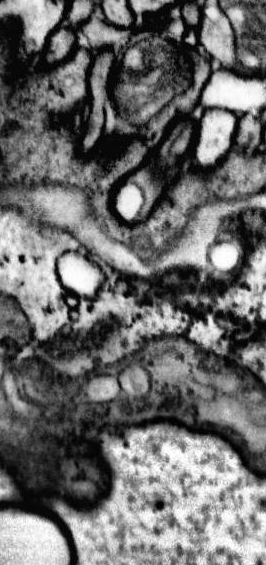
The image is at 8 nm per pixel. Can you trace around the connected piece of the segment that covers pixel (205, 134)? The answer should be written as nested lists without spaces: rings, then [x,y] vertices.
[[[219,108],[205,110],[199,122],[199,134],[195,144],[195,160],[203,170],[213,168],[229,152],[235,130],[237,130],[235,114]]]

